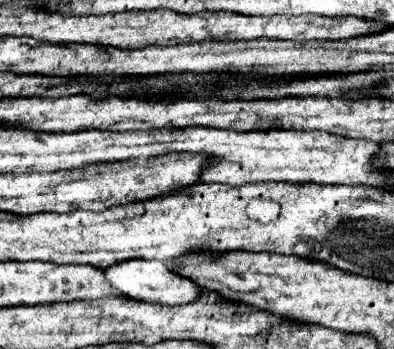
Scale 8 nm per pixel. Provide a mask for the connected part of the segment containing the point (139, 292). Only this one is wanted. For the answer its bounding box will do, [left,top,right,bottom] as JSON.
[103,259,199,305]

